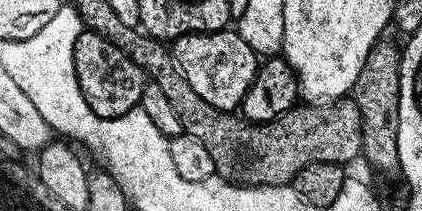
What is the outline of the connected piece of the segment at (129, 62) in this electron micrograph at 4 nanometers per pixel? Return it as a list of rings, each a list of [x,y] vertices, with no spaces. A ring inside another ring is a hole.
[[[85,30],[78,34],[74,42],[74,70],[82,98],[86,98],[94,114],[102,118],[118,118],[139,105],[146,83],[144,71],[122,50],[118,50],[114,42],[102,38],[98,33]]]

